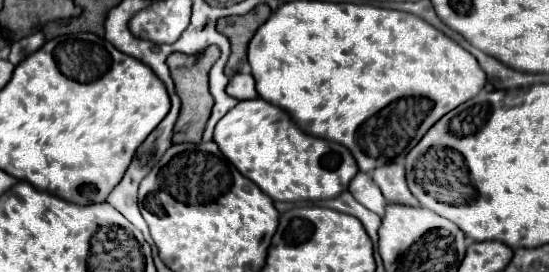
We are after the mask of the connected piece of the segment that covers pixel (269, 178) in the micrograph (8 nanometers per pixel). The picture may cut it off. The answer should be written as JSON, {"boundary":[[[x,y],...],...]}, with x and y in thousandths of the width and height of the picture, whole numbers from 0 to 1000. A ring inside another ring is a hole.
{"boundary":[[[475,357],[432,379],[410,438],[399,438],[388,518],[439,643],[468,673],[497,739],[607,732],[636,688],[636,665],[654,629],[632,540],[556,496],[515,401]]]}

